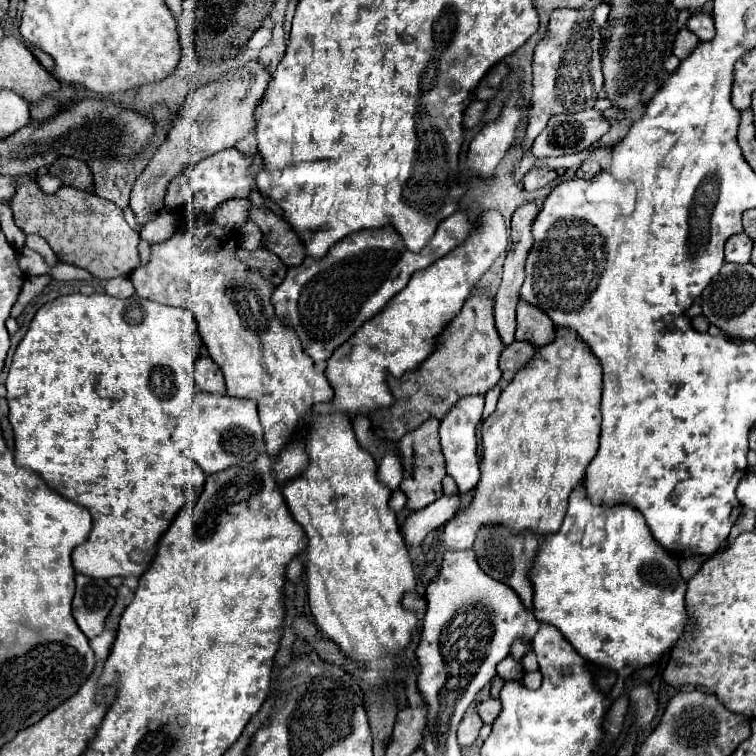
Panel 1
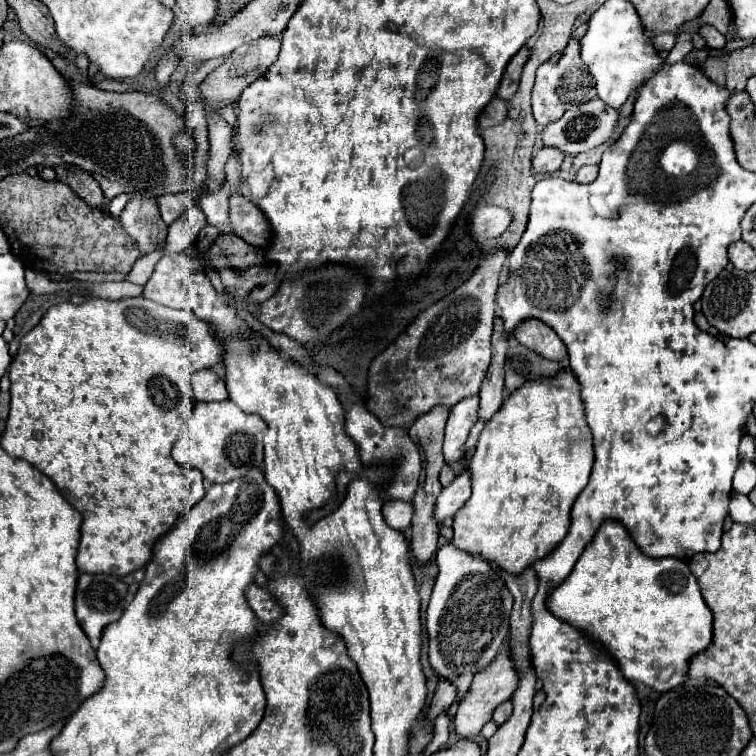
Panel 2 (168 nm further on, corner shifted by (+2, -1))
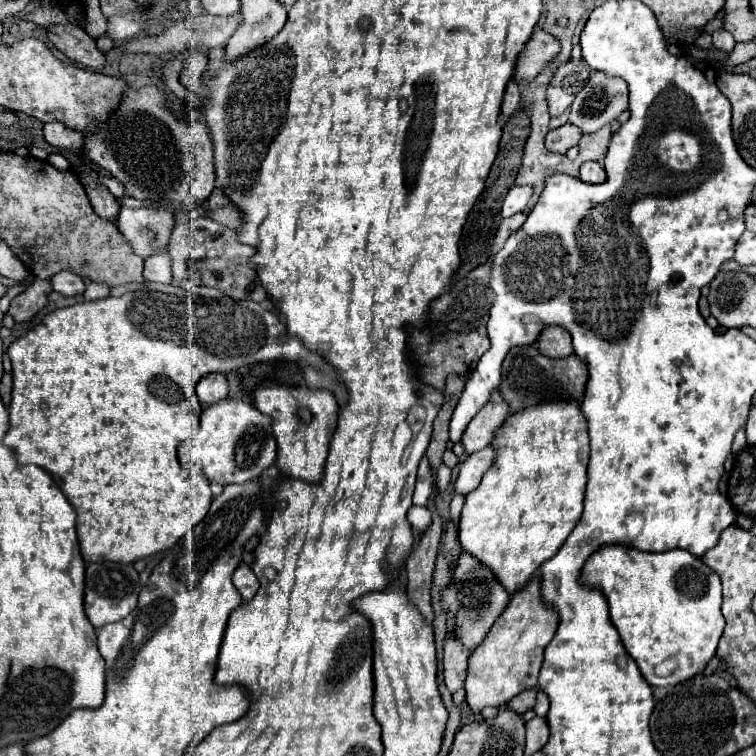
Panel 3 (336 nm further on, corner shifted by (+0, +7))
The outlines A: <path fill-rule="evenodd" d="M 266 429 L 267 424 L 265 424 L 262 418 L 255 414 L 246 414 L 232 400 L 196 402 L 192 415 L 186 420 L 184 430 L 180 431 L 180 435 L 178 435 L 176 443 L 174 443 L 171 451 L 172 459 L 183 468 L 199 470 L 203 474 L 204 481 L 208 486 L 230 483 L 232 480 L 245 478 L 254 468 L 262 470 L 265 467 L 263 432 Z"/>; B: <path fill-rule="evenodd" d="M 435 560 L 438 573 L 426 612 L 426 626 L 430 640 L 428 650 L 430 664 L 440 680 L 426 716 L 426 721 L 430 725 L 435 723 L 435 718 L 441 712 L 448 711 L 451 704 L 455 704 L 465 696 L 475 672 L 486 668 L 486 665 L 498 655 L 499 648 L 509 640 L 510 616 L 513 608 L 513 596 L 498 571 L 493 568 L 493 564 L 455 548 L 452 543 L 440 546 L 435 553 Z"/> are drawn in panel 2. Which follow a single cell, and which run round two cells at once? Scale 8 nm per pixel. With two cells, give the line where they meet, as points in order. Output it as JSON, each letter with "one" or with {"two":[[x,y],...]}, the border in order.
{"A":"one","B":{"two":[[439,678],[444,677],[457,687],[457,700]]}}

